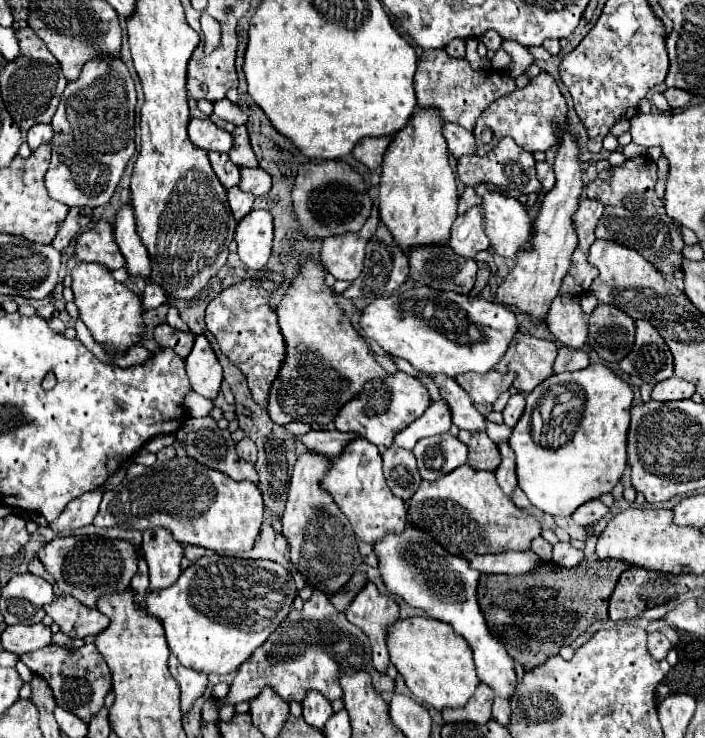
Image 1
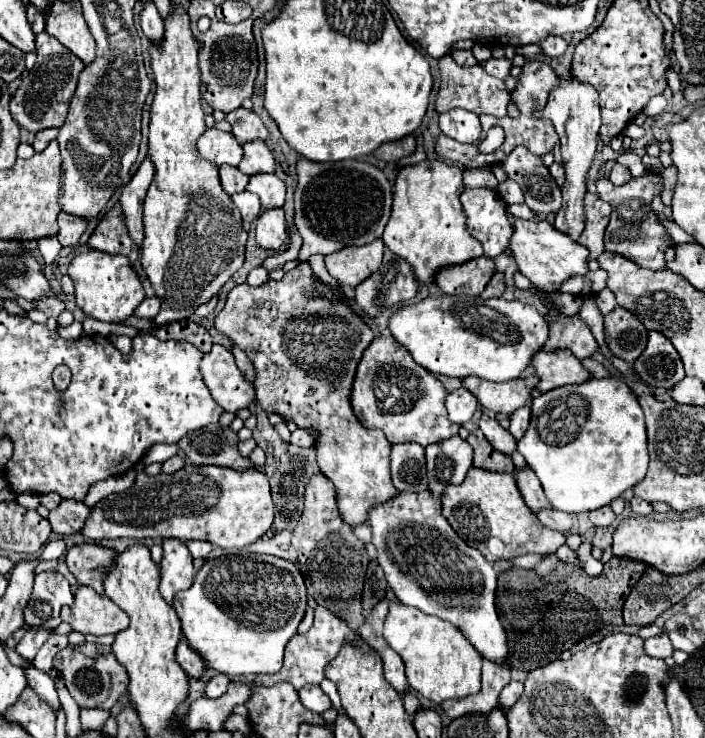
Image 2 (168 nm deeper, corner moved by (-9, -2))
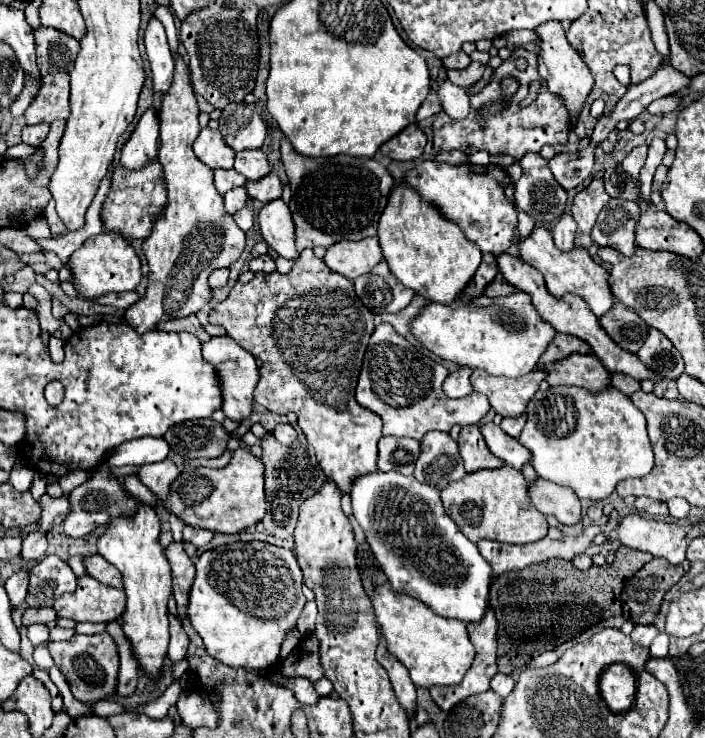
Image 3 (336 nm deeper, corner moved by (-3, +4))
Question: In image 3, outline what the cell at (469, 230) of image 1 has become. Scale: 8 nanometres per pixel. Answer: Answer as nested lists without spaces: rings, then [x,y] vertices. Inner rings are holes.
[[[420,161],[404,175],[404,183],[420,193],[436,211],[456,223],[468,241],[476,243],[482,253],[504,253],[514,243],[514,229],[518,225],[514,205],[514,181],[506,169],[498,165],[450,165],[442,161]]]

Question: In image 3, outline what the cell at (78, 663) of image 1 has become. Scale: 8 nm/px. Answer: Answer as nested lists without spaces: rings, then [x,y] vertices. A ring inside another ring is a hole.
[[[108,633],[100,635],[74,635],[68,641],[50,643],[50,655],[56,667],[62,671],[64,679],[70,685],[72,695],[82,703],[96,703],[108,699],[116,693],[116,679],[118,679],[118,647]]]

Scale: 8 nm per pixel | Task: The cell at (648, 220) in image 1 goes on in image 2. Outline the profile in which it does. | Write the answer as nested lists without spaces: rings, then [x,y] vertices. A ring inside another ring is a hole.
[[[646,173],[646,175],[636,177],[636,179],[632,177],[622,187],[616,187],[610,183],[610,179],[602,177],[602,179],[598,179],[596,189],[598,189],[598,197],[612,205],[610,223],[608,223],[606,235],[604,235],[606,251],[620,253],[620,255],[636,261],[638,265],[642,265],[646,269],[654,269],[654,271],[666,269],[664,253],[668,247],[674,247],[674,241],[666,233],[666,227],[662,225],[662,221],[650,209],[652,199],[662,193],[662,175]]]

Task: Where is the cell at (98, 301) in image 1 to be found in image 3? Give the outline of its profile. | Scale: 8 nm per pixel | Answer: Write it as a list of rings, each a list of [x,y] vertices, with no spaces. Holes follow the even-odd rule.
[[[102,231],[90,237],[78,251],[72,253],[68,265],[72,267],[78,295],[90,301],[104,293],[132,291],[140,283],[140,257],[120,231]]]

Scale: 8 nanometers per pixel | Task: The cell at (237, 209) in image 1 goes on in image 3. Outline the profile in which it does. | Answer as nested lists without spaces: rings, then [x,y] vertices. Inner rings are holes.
[[[242,185],[242,187],[236,187],[236,189],[228,191],[228,193],[224,195],[226,211],[228,211],[230,215],[234,215],[236,211],[240,211],[240,209],[244,207],[244,203],[246,203],[246,195],[248,195],[248,191],[246,191],[246,185]]]

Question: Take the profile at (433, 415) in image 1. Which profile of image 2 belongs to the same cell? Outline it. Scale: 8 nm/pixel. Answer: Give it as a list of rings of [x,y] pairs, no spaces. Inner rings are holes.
[[[460,387],[460,389],[456,389],[456,391],[452,391],[452,393],[446,395],[448,419],[452,423],[456,423],[456,425],[466,423],[474,415],[476,405],[478,405],[476,397],[468,389],[464,389],[464,387]]]

